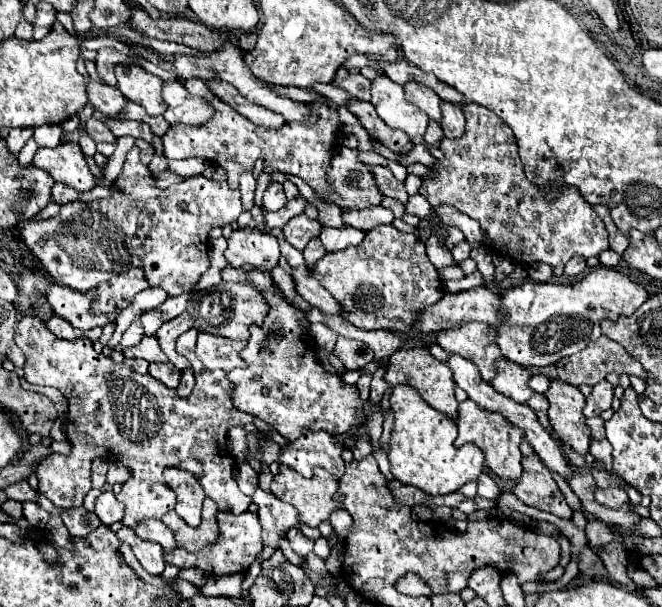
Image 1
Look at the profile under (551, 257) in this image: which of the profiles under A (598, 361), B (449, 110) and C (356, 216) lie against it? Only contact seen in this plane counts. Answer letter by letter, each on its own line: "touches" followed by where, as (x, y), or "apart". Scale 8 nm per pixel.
A: apart
B: touches (465, 127)
C: apart

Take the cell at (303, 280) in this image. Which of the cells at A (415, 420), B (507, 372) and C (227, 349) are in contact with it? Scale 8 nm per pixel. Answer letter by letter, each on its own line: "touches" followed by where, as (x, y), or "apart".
A: apart
B: apart
C: apart

